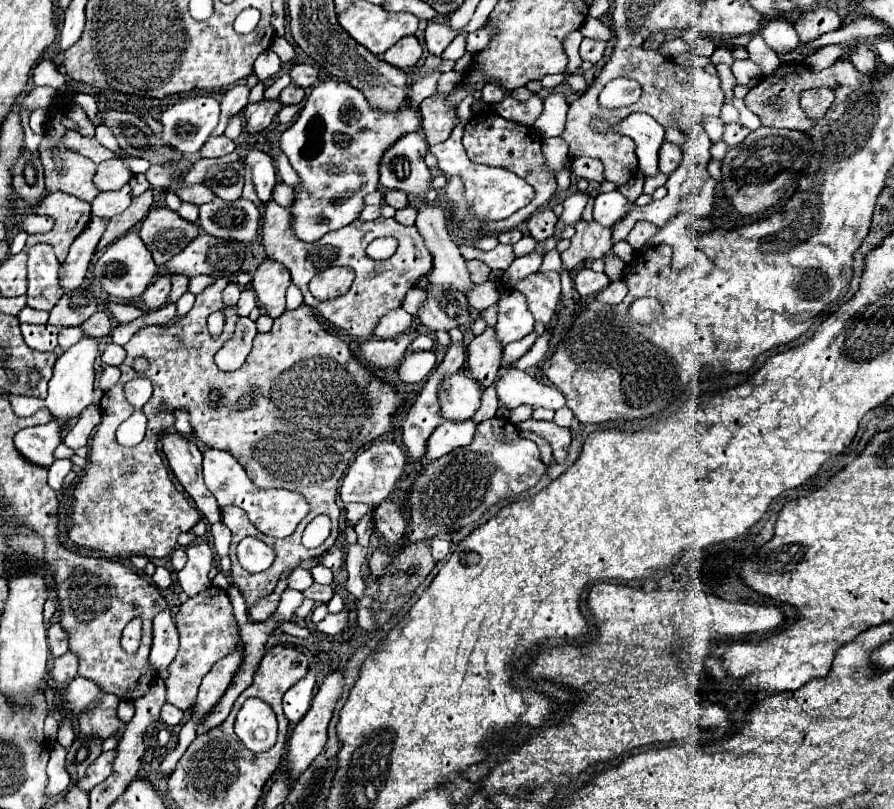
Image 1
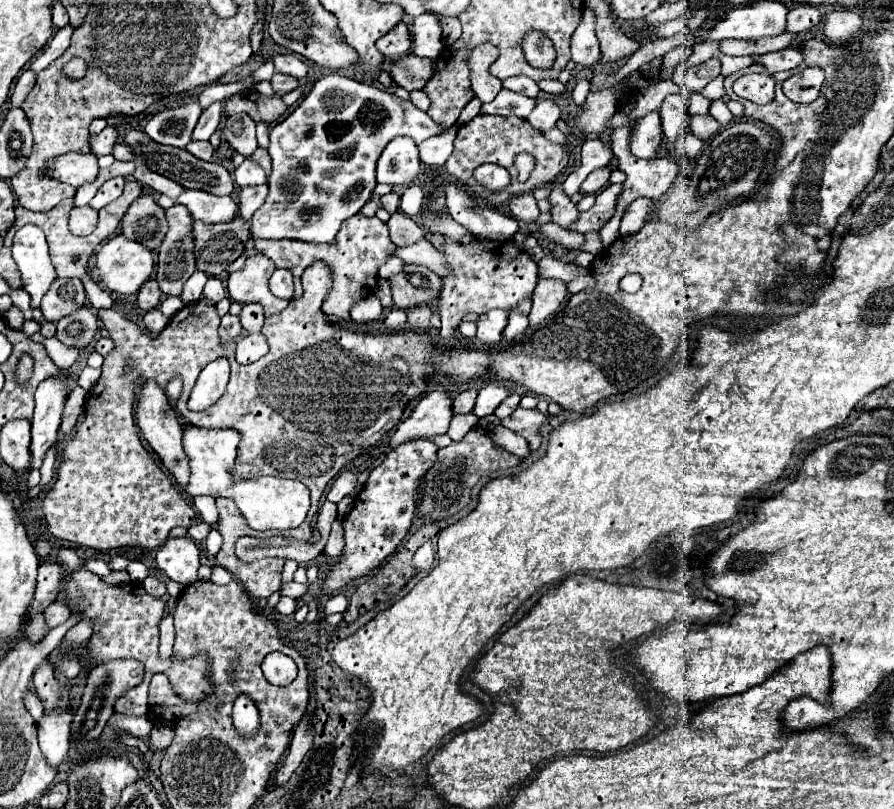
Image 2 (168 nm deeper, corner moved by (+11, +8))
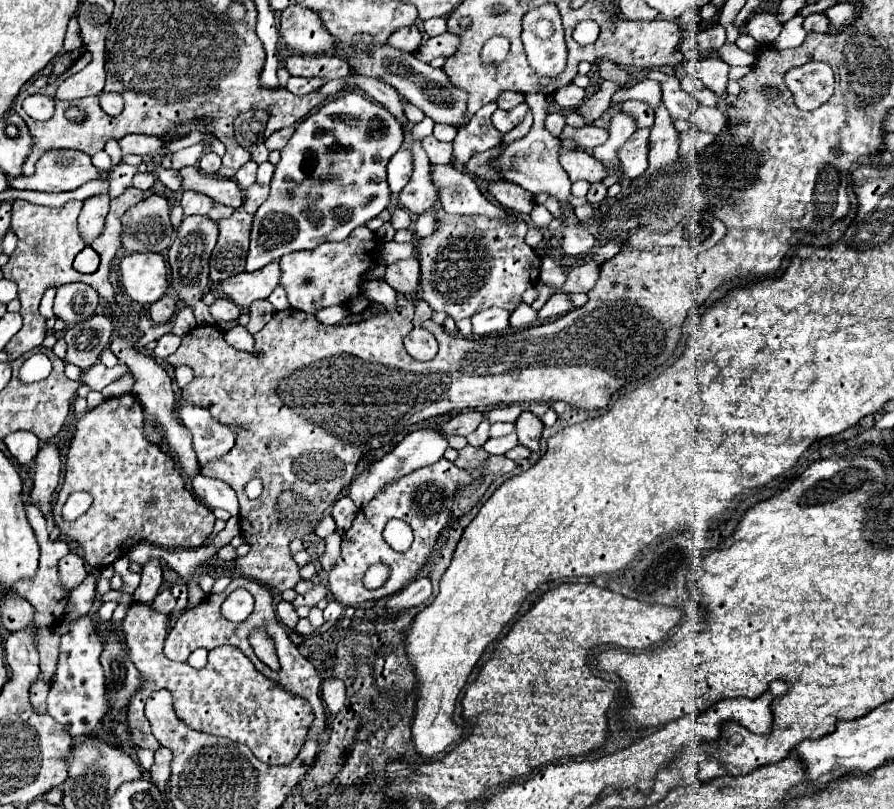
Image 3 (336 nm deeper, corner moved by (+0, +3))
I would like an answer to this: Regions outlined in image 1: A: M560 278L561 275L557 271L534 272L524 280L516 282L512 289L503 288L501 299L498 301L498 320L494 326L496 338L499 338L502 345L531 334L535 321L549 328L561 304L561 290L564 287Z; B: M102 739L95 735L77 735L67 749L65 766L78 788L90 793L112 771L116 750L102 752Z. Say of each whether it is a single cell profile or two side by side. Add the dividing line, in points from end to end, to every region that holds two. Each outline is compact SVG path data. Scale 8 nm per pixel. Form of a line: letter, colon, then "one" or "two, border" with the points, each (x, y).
A: two, border (513, 288), (523, 295), (528, 311), (536, 320)
B: two, border (102, 752), (86, 768), (83, 776), (76, 783)

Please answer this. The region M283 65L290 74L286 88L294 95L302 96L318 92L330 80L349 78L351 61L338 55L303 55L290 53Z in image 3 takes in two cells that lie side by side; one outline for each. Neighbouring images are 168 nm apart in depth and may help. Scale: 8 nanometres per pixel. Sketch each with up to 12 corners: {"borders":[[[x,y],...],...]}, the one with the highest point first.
{"borders":[[[290,53],[290,76],[349,78],[351,61],[338,55]],[[289,76],[286,88],[302,96],[318,92],[321,78]]]}

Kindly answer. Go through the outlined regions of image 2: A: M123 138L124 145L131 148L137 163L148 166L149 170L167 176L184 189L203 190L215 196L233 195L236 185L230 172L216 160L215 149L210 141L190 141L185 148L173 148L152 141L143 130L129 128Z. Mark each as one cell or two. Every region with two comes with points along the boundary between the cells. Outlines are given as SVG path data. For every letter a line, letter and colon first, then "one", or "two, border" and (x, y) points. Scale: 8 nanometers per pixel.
A: two, border (184, 149), (205, 161), (215, 160)

